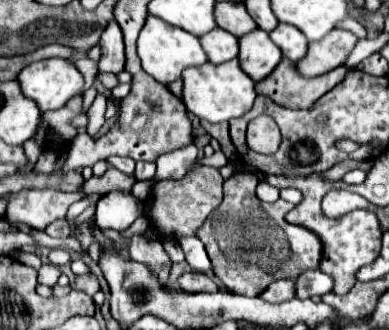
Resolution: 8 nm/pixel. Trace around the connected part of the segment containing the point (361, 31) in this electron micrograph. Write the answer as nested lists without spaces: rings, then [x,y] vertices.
[[[345,18],[345,22],[339,22],[337,28],[343,28],[343,30],[353,32],[357,38],[365,38],[365,36],[367,36],[365,26],[363,26],[359,20],[353,20],[353,18]]]

